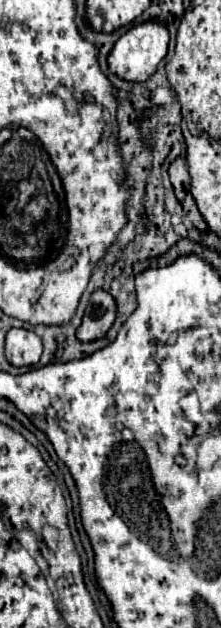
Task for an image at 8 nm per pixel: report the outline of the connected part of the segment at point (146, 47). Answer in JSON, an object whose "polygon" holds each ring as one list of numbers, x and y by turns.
{"polygon":[[150,19,138,23,118,39,112,53,108,55,108,67,112,73,116,73,126,81,146,81,156,71,158,63,166,57,168,41,170,41,170,33,168,33,168,23,164,19]]}

